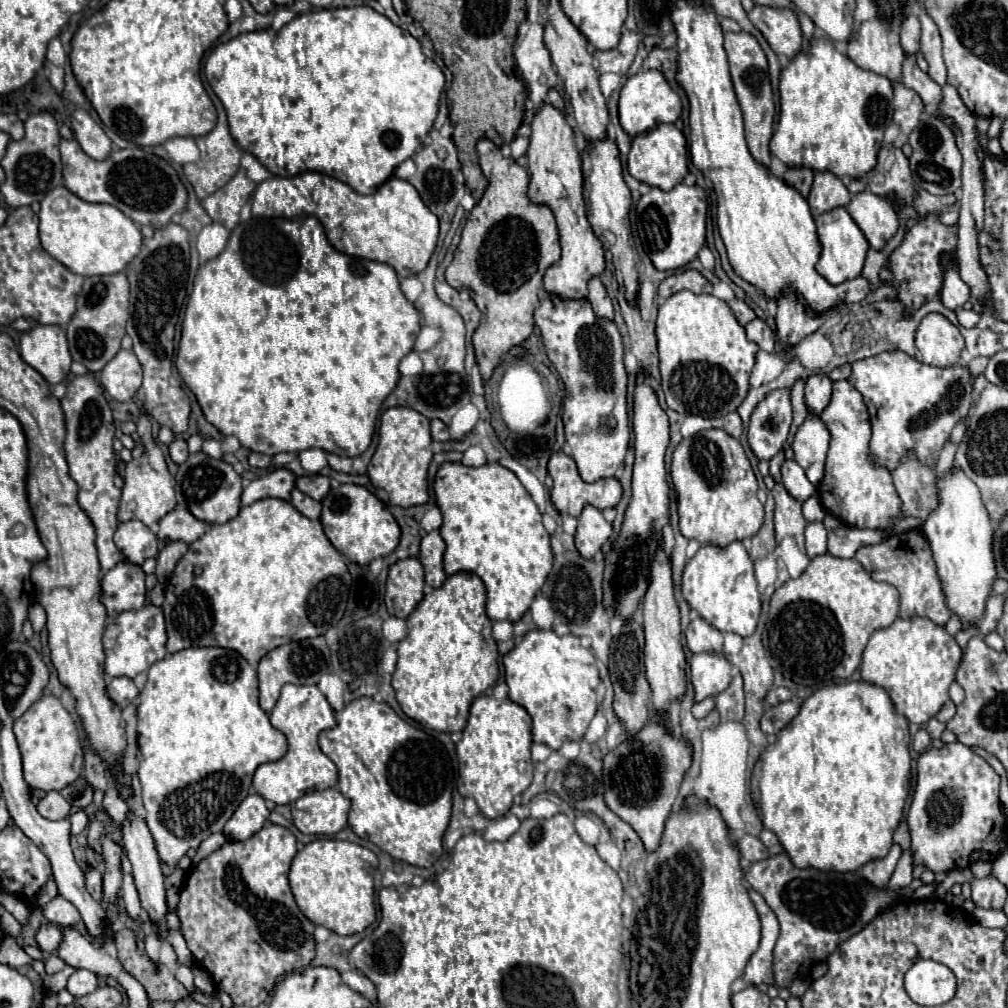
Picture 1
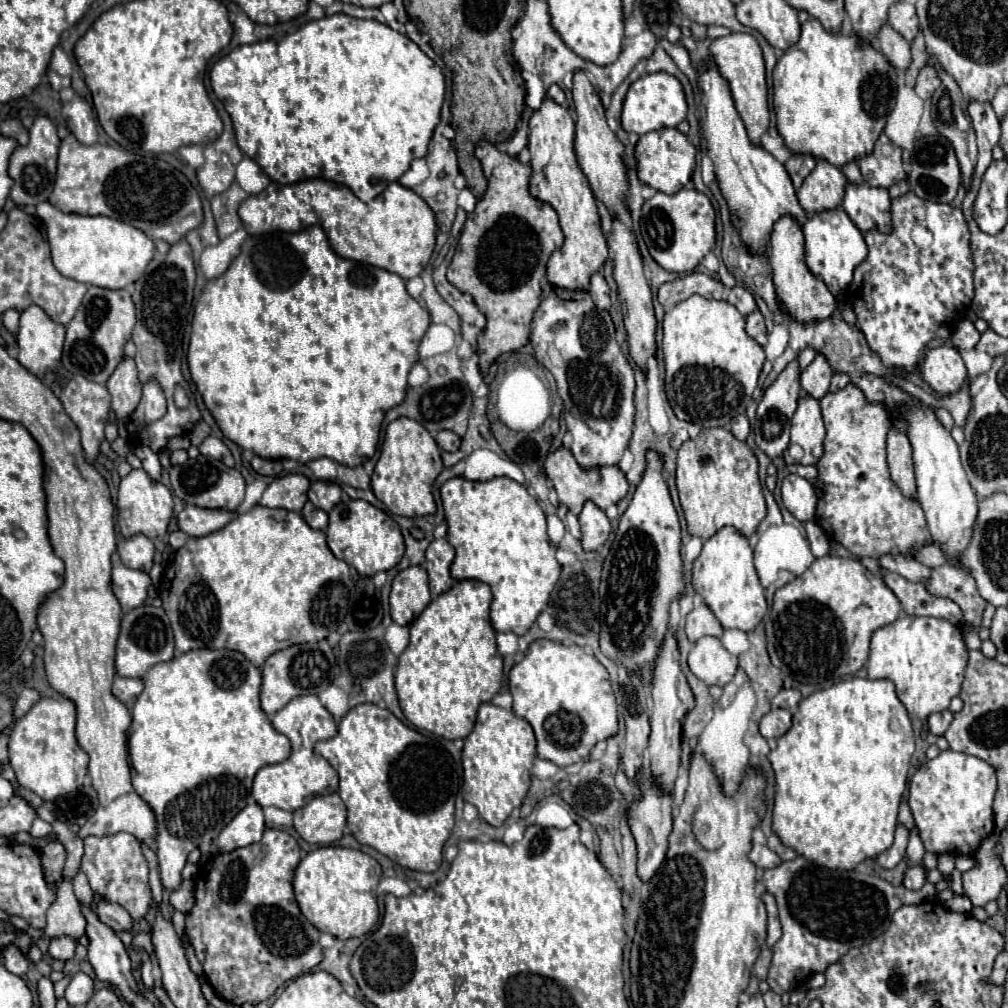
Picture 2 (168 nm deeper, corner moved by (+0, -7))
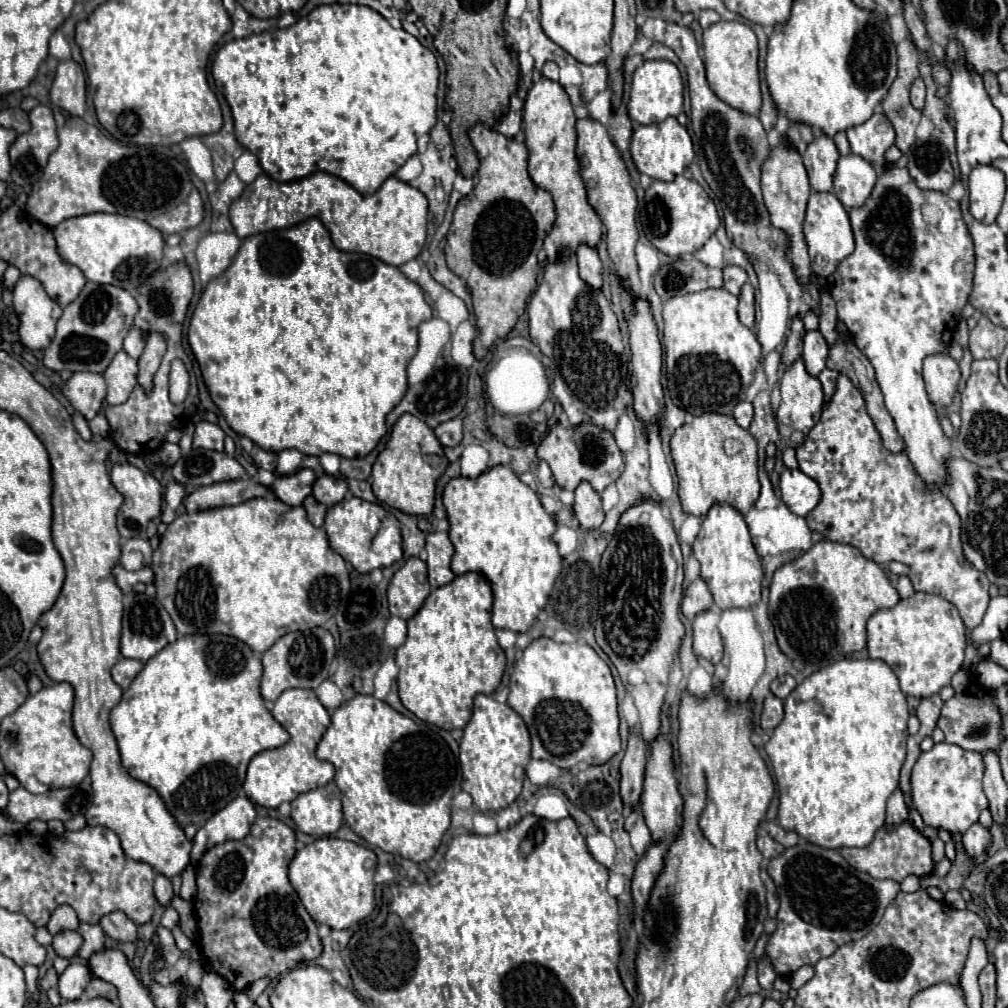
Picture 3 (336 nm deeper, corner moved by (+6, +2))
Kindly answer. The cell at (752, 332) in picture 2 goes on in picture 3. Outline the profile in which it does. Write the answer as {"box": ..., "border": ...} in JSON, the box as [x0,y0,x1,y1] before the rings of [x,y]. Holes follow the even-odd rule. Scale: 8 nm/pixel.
{"box":[739,283,755,329],"border":[[[745,283],[741,287],[741,295],[739,295],[739,319],[741,319],[743,325],[753,329],[753,323],[755,323],[755,301],[753,301],[753,287],[751,287],[751,283]]]}

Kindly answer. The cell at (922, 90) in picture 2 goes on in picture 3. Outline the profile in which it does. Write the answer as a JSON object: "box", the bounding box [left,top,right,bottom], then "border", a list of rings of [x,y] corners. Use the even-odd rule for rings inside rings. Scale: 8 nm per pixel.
{"box":[911,79,925,111],"border":[[[917,79],[911,87],[911,105],[917,111],[923,111],[923,103],[925,103],[925,83],[923,79]]]}

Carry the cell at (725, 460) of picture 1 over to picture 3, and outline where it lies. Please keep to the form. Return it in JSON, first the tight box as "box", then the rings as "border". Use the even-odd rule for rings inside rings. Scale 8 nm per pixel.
{"box":[671,413,759,515],"border":[[[703,413],[679,427],[671,439],[671,455],[679,479],[679,499],[685,513],[705,515],[713,503],[729,503],[743,515],[759,497],[757,443],[731,415]]]}

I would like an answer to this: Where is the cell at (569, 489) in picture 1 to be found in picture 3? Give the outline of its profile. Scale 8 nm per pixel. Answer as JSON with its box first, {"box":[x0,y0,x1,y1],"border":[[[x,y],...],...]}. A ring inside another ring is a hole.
{"box":[537,423,623,493],"border":[[[561,423],[553,425],[547,433],[547,437],[537,447],[537,457],[547,461],[555,483],[563,489],[575,491],[575,487],[581,481],[589,481],[597,493],[601,493],[609,483],[617,481],[617,477],[623,473],[623,455],[615,443],[615,437],[611,431],[595,427],[593,423],[581,423],[577,427],[563,427]]]}

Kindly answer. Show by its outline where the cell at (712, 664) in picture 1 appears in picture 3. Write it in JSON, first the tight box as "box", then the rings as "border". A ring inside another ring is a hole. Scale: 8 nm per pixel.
{"box":[693,609,723,665],"border":[[[707,609],[693,619],[693,651],[697,657],[705,657],[715,665],[723,657],[723,643],[717,623],[719,613],[713,609]]]}

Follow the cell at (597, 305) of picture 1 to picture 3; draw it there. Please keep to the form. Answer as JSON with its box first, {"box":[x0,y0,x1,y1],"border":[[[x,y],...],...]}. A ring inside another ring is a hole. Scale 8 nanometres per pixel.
{"box":[577,245,601,289],"border":[[[579,245],[577,247],[577,261],[579,261],[579,277],[589,283],[593,289],[601,289],[601,259],[597,255],[595,247],[587,247],[587,245]]]}

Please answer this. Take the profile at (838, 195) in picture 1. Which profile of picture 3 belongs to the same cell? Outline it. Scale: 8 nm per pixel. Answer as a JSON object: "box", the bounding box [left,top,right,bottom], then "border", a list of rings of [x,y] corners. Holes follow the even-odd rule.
{"box":[803,135,839,191],"border":[[[819,135],[807,145],[803,153],[803,161],[809,173],[811,187],[815,191],[831,191],[837,159],[839,159],[839,151],[829,135]]]}

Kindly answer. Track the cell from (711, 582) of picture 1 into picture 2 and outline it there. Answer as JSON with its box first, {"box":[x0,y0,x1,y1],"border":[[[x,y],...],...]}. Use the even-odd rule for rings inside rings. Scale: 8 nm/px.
{"box":[693,528,767,632],"border":[[[721,528],[703,544],[699,558],[693,562],[693,588],[725,630],[737,628],[753,632],[767,612],[765,590],[753,568],[753,550],[749,540],[733,528]]]}

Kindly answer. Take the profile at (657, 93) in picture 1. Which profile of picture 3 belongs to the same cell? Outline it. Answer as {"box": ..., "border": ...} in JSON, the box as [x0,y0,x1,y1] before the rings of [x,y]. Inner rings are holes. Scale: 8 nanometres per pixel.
{"box":[629,59,683,123],"border":[[[665,59],[645,61],[641,67],[635,69],[633,87],[631,87],[631,101],[629,101],[629,117],[635,123],[661,123],[667,117],[677,117],[683,111],[683,81],[681,73],[675,63]]]}

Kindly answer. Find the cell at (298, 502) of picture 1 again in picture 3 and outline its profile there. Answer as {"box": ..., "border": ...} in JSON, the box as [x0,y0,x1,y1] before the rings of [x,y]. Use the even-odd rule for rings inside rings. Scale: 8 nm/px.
{"box":[303,495,327,527],"border":[[[311,495],[305,499],[303,507],[305,507],[305,511],[307,511],[309,521],[311,521],[315,527],[323,527],[323,519],[325,519],[327,507],[323,507],[323,505],[321,505],[319,501],[315,501]]]}

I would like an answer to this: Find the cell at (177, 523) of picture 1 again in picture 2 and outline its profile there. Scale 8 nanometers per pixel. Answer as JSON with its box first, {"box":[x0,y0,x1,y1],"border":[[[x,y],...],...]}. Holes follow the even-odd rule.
{"box":[177,506,235,538],"border":[[[187,506],[177,514],[177,528],[189,538],[201,538],[209,532],[223,528],[235,514],[229,510],[205,510],[199,506]]]}

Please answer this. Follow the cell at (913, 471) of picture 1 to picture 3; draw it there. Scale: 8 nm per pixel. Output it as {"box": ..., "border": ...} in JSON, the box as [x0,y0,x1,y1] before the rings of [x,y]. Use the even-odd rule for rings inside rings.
{"box":[827,321,905,453],"border":[[[837,321],[837,333],[839,333],[839,341],[837,341],[837,343],[833,343],[833,345],[829,347],[827,367],[829,367],[829,369],[839,371],[841,375],[847,375],[847,377],[853,381],[853,385],[861,391],[861,395],[863,395],[863,399],[865,399],[867,413],[869,413],[869,417],[873,419],[873,423],[875,423],[877,431],[881,433],[883,445],[885,445],[889,451],[893,451],[893,453],[903,451],[903,449],[905,449],[905,443],[903,443],[901,435],[897,433],[895,423],[893,423],[893,419],[891,419],[889,411],[885,409],[883,395],[881,395],[881,389],[879,389],[879,385],[877,385],[877,381],[875,381],[875,371],[873,371],[873,367],[871,367],[869,359],[867,359],[867,357],[865,357],[857,347],[855,347],[855,343],[853,343],[853,339],[849,337],[849,331],[847,331],[847,327],[845,327],[845,323],[843,323],[843,321]]]}

